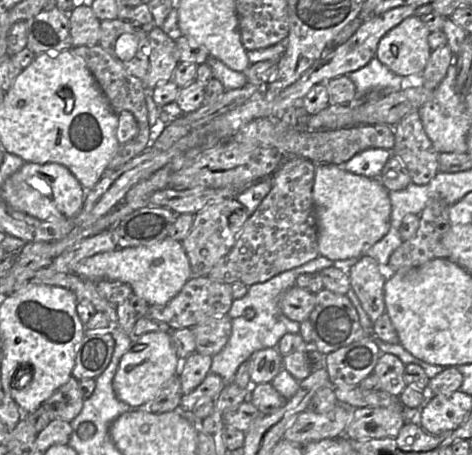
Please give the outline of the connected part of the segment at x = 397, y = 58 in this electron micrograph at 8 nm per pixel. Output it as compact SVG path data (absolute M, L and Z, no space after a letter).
M408 17L381 38L375 56L395 74L407 80L416 79L432 52L429 34L420 17Z

